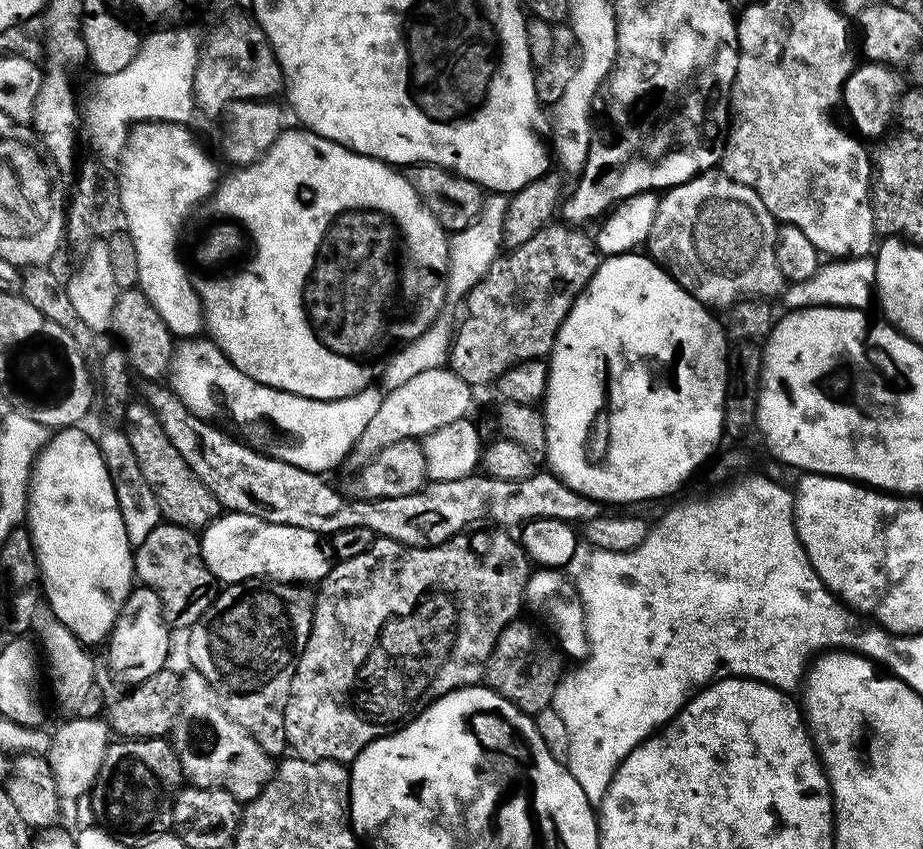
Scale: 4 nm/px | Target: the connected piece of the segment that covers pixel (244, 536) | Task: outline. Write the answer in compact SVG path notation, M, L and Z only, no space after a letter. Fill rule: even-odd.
M228 512L205 524L199 536L200 556L205 566L228 584L256 580L252 582L312 586L323 581L330 572L330 556L325 545L320 545L321 537L298 526L268 524L246 514Z

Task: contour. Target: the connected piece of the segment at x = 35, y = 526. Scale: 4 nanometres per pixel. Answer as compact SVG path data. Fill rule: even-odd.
M64 426L59 429L61 432L53 431L49 435L48 442L36 455L36 460L32 464L31 484L28 487L28 504L26 527L28 535L32 537L32 548L36 551L36 566L39 579L42 581L42 596L48 599L50 607L56 611L56 616L60 620L65 620L69 624L67 627L73 633L80 632L80 636L85 645L101 643L102 638L107 637L110 631L109 617L96 616L103 608L108 608L112 603L115 605L121 599L122 593L133 583L133 549L130 547L127 532L124 529L123 520L116 505L115 490L112 488L112 480L108 474L108 468L104 464L100 451L95 443L88 436L84 436L76 426Z

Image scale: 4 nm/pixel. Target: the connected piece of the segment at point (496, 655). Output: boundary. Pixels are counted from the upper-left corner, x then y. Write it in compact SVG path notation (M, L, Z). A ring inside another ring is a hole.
M513 619L512 623L507 624L498 634L494 646L484 660L482 680L487 687L494 689L514 706L529 714L535 714L551 705L554 690L562 679L562 671L560 672L562 656L551 639L548 641L534 625L520 619Z

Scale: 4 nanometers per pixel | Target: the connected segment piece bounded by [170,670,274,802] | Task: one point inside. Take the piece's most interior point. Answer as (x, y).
(215, 752)

